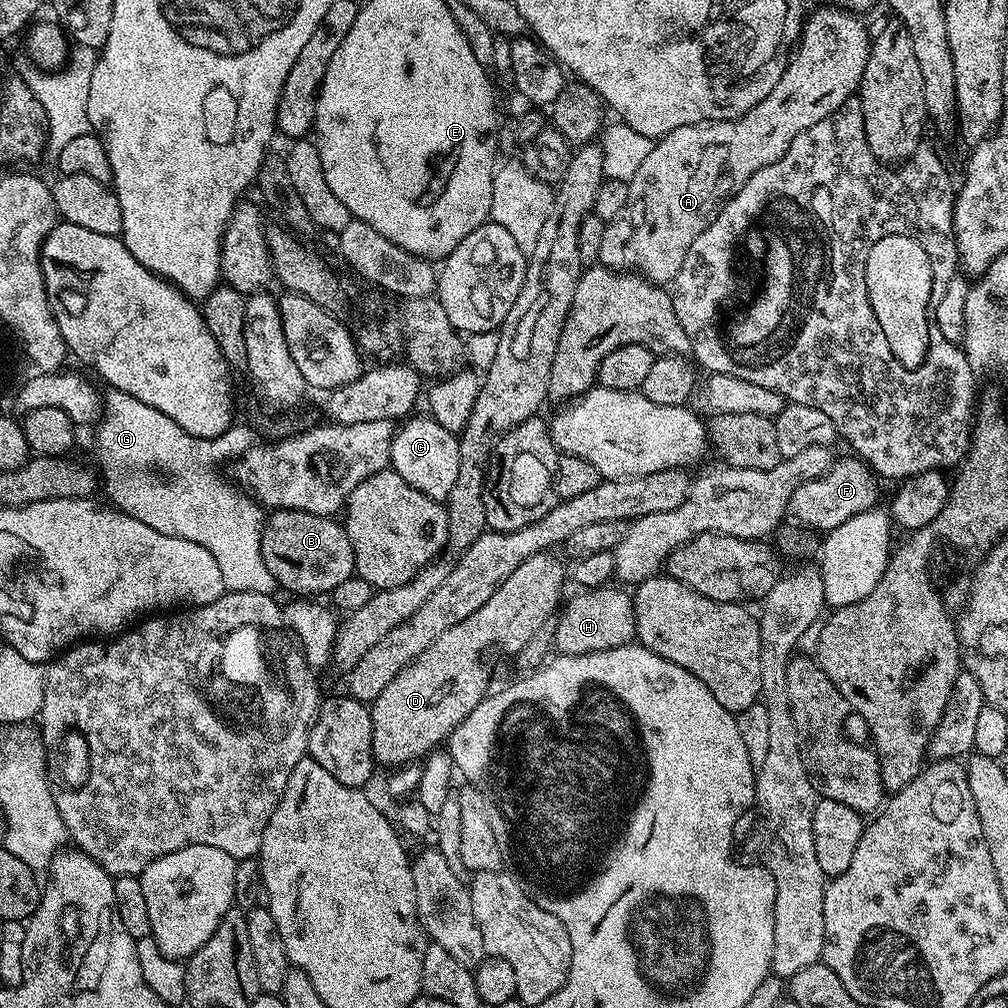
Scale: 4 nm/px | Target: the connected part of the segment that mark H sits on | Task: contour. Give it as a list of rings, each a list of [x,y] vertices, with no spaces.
[[[612,587],[577,591],[577,596],[568,605],[567,603],[563,605],[562,611],[554,620],[554,624],[556,622],[554,648],[557,653],[565,656],[590,654],[602,650],[614,650],[618,646],[636,640],[636,605],[633,597],[629,593],[627,596],[623,592],[625,591],[623,587],[620,587],[621,589]]]

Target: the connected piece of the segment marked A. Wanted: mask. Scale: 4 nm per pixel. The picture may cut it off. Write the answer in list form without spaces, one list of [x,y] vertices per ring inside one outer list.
[[[835,6],[820,8],[813,16],[811,13],[804,21],[798,47],[791,53],[788,65],[782,74],[782,78],[778,82],[778,86],[774,86],[774,90],[770,90],[770,94],[768,94],[762,102],[758,102],[758,106],[754,106],[749,112],[737,118],[737,120],[707,120],[701,124],[678,126],[678,130],[670,130],[665,136],[659,137],[659,139],[653,143],[650,154],[646,154],[642,166],[638,166],[638,170],[634,173],[631,180],[627,181],[629,198],[625,204],[625,208],[621,210],[621,213],[616,216],[615,220],[609,220],[604,225],[602,246],[598,249],[600,264],[606,268],[612,268],[616,272],[639,274],[643,276],[644,279],[661,286],[667,285],[669,282],[675,280],[678,270],[682,270],[682,266],[686,262],[686,254],[690,250],[694,238],[698,238],[698,234],[702,234],[702,230],[706,230],[706,226],[710,226],[710,222],[720,210],[722,201],[727,197],[733,196],[751,176],[758,174],[758,170],[762,170],[766,166],[778,162],[778,158],[782,158],[782,154],[786,154],[786,150],[790,150],[790,142],[794,142],[794,138],[798,138],[798,134],[802,134],[802,130],[810,130],[810,126],[822,122],[822,118],[826,118],[830,114],[837,112],[840,108],[845,107],[845,105],[851,101],[848,99],[850,99],[851,96],[853,99],[853,97],[857,95],[860,79],[863,78],[864,71],[866,70],[868,49],[870,47],[868,32],[864,29],[864,24],[860,19],[861,17],[857,15],[857,13]]]

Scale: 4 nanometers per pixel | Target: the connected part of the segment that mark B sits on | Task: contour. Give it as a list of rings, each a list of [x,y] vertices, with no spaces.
[[[277,508],[267,513],[262,530],[262,562],[266,562],[266,570],[274,574],[277,585],[288,592],[296,592],[300,598],[316,598],[319,592],[330,594],[334,586],[346,582],[356,571],[354,562],[354,546],[348,537],[347,527],[339,524],[339,519],[331,516],[319,516],[293,508]]]

